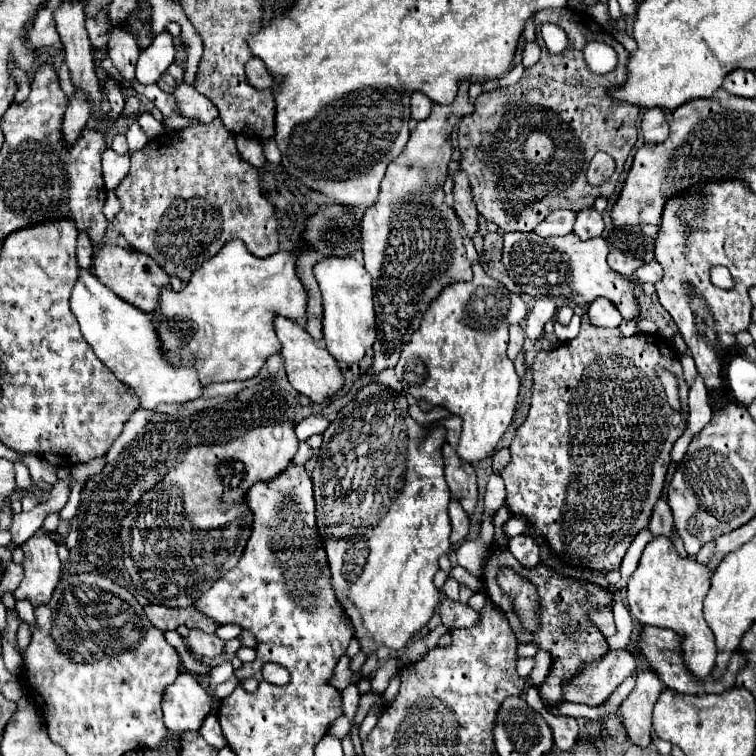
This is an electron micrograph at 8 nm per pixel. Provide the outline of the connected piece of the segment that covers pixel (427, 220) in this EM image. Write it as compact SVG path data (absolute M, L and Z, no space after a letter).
M470 81L460 85L452 105L434 105L430 117L418 121L404 151L388 165L378 201L362 215L364 267L372 277L376 325L380 325L378 339L372 345L376 353L368 369L370 375L396 367L402 347L418 329L422 309L426 309L446 283L472 279L472 265L460 239L458 217L444 205L442 191L452 153L452 127L458 117L474 111L474 105L468 101L468 85Z

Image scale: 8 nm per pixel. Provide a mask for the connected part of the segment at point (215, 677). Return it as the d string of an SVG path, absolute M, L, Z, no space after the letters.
M224 661L222 664L214 667L210 673L210 685L218 685L233 676L234 669L231 661Z

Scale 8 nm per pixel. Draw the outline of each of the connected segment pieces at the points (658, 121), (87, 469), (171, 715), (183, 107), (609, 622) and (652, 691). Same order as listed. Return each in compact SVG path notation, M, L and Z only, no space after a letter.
M660 107L646 109L640 127L642 127L642 135L648 143L662 143L668 137L668 121Z
M100 455L100 457L90 459L88 463L72 465L72 469L70 469L70 477L72 477L74 483L82 483L82 485L86 485L86 483L92 481L96 475L100 475L104 467L106 467L106 455Z
M182 671L164 691L164 723L168 731L198 731L204 717L212 711L212 697L194 679L192 673Z
M182 81L182 85L176 87L174 97L176 97L178 113L182 117L196 117L202 123L212 121L212 119L218 117L216 105L208 97L204 97L202 93L198 93L194 85L190 85L186 81Z
M598 609L598 611L594 611L592 613L592 621L604 633L604 637L610 637L610 635L616 633L616 625L614 625L610 609Z
M648 667L638 675L634 691L622 703L624 727L638 747L648 747L652 743L652 709L664 687L656 671Z

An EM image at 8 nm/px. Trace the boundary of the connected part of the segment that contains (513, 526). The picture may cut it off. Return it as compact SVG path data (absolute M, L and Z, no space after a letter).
M512 515L506 525L504 525L504 533L508 533L508 537L514 537L514 535L522 535L528 531L528 519L526 519L526 525L524 525L524 517L522 515Z

